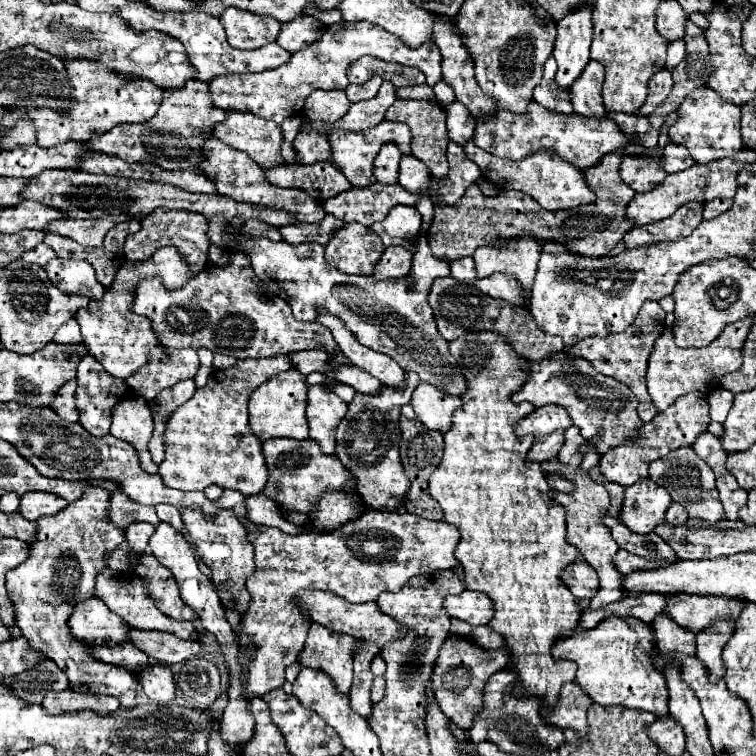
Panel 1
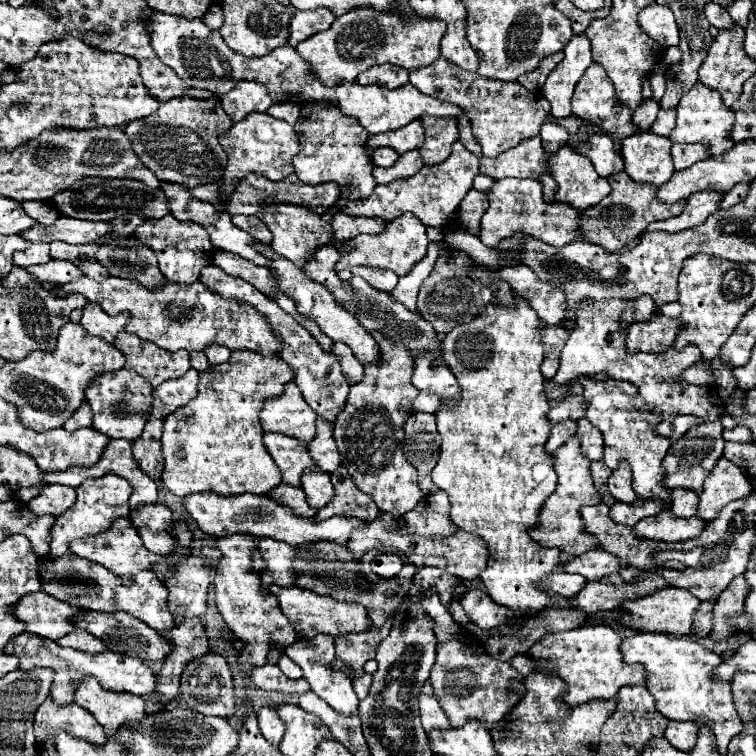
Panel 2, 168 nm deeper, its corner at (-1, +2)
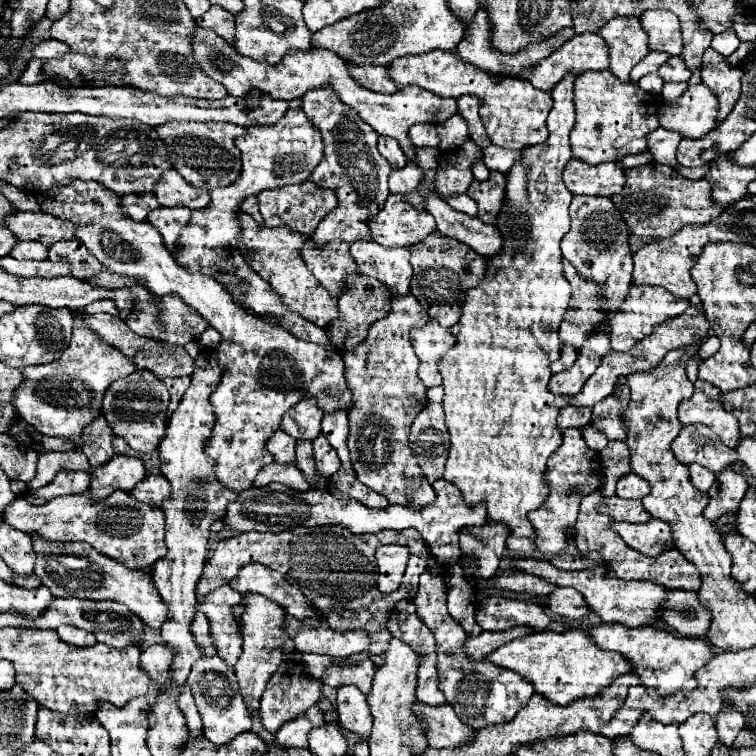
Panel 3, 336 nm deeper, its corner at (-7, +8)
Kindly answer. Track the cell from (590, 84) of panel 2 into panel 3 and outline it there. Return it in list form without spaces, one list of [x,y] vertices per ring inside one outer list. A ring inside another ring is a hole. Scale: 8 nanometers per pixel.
[[[608,69],[588,71],[574,81],[574,107],[576,123],[570,131],[572,155],[588,165],[618,161],[624,155],[648,151],[646,135],[658,129],[654,95],[642,91],[636,83],[618,81]]]

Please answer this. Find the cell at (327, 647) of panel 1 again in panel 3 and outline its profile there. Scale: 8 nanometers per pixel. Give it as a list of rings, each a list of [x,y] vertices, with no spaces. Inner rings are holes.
[[[352,685],[338,689],[338,721],[344,729],[368,739],[372,731],[372,717],[366,705],[366,695]]]

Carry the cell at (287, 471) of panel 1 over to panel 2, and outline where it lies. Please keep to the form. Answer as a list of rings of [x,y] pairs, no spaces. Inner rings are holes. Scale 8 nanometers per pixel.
[[[264,433],[264,445],[276,465],[282,471],[282,481],[292,487],[302,487],[302,475],[306,469],[318,469],[316,461],[310,457],[308,447],[282,433]]]

